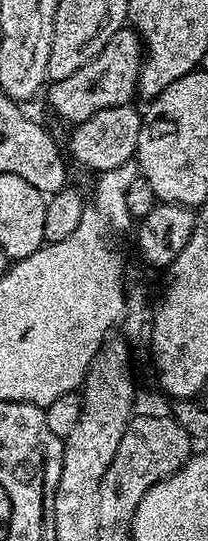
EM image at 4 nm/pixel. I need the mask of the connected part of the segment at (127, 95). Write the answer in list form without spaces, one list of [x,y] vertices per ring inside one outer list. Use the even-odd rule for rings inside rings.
[[[125,25],[121,27],[118,33],[114,33],[114,37],[110,37],[110,41],[106,41],[106,45],[102,45],[102,49],[94,57],[90,57],[90,61],[86,61],[86,65],[82,65],[82,69],[77,69],[75,73],[70,73],[70,77],[65,79],[57,79],[47,88],[48,99],[65,115],[68,119],[73,119],[73,124],[79,125],[85,123],[94,113],[98,113],[107,107],[122,107],[133,102],[134,99],[134,73],[139,72],[142,66],[142,56],[145,54],[146,48],[141,40],[140,32],[131,26]]]

